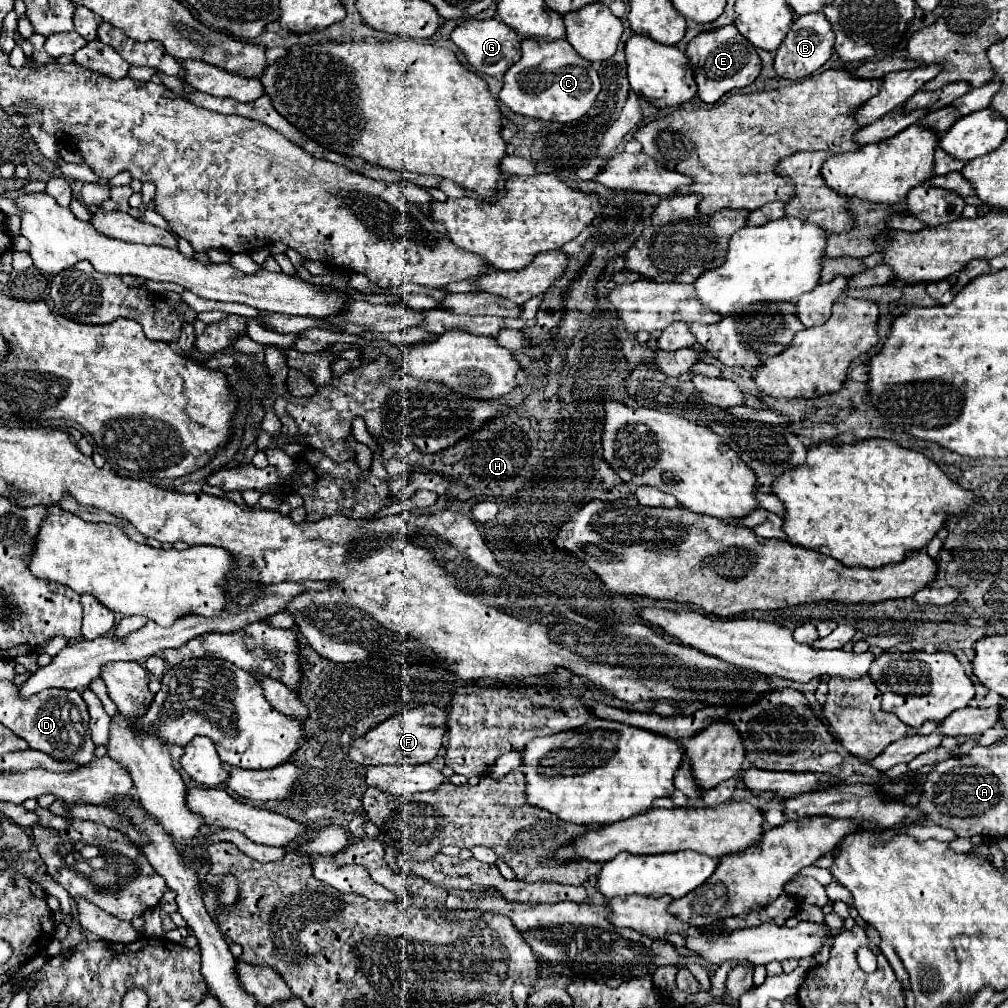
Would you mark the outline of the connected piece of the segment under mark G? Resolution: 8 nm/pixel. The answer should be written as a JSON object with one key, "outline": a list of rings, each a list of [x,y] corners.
{"outline":[[[491,18],[491,20],[465,20],[451,32],[451,40],[463,50],[467,62],[475,68],[475,72],[487,76],[503,76],[509,66],[513,66],[521,58],[521,38],[509,28],[505,22]]]}

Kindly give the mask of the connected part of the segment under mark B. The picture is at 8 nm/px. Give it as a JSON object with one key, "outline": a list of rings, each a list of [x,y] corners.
{"outline":[[[811,12],[805,16],[797,16],[795,22],[791,24],[789,34],[785,36],[785,40],[781,42],[781,46],[775,52],[773,68],[781,78],[801,80],[801,78],[813,74],[815,70],[819,70],[831,58],[833,44],[835,44],[835,34],[833,34],[831,22],[825,18],[823,12]]]}

